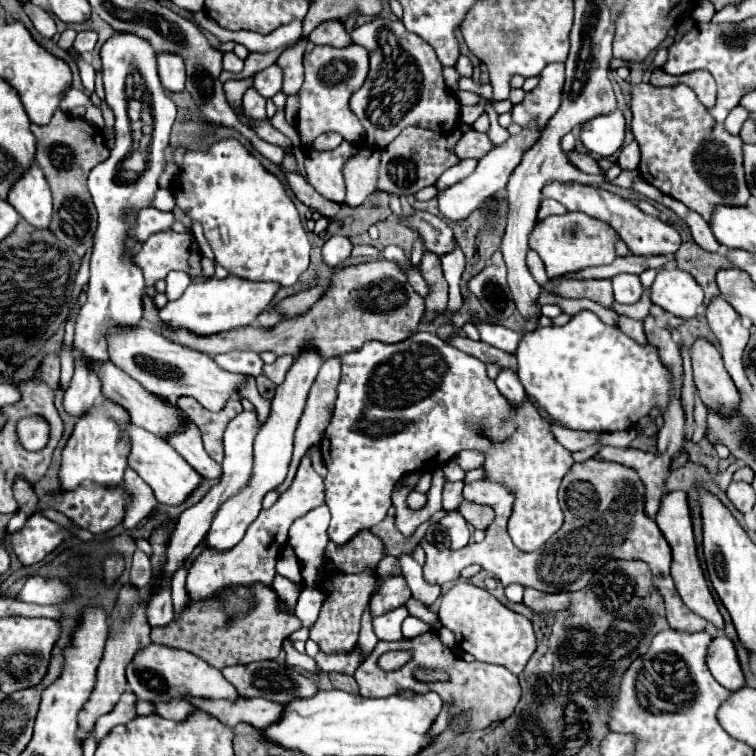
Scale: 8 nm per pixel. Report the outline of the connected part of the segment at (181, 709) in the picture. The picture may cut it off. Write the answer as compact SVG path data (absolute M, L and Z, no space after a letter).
M154 701L158 715L166 717L166 719L174 719L174 721L182 721L182 717L190 717L190 713L200 711L198 707L190 705L188 701L172 701L172 703L164 703L164 701Z

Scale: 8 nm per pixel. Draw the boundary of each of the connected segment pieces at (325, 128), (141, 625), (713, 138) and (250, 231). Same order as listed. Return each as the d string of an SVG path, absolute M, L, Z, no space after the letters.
M352 43L348 47L342 47L342 49L320 45L320 47L314 47L310 55L304 55L304 71L306 71L306 79L304 79L304 85L300 89L300 111L298 111L298 117L296 117L296 131L298 131L298 137L300 137L300 143L302 143L304 151L312 151L312 141L318 135L328 133L328 131L344 135L344 139L350 141L350 143L362 141L364 139L364 129L362 129L359 119L350 111L348 99L366 81L368 51L360 45L356 45L356 43Z
M126 585L126 587L120 589L118 607L112 615L112 627L110 627L110 635L108 635L108 641L106 641L104 657L102 657L100 667L98 667L98 679L96 679L94 691L92 691L88 703L84 705L84 709L80 711L80 715L78 715L78 741L80 743L86 741L86 737L90 735L90 731L96 725L96 719L114 709L120 695L128 689L126 665L134 659L134 653L138 653L138 649L144 649L150 643L152 641L150 641L150 625L146 621L146 605L138 601L138 589L132 587L132 585Z
M640 83L630 87L630 109L632 109L632 135L640 145L640 165L638 173L642 179L652 183L662 193L676 197L686 207L700 213L708 223L710 215L714 215L714 205L730 205L744 207L750 199L750 191L746 189L746 177L742 167L742 139L740 135L732 135L726 127L714 117L710 117L708 109L698 101L696 93L686 85L662 87L654 89L650 83Z
M236 139L218 141L208 149L196 149L186 153L186 169L172 185L176 205L192 219L200 221L204 235L216 255L216 263L230 275L238 275L250 281L274 281L280 287L290 287L308 269L310 243L302 227L296 205L286 195L284 185L270 175L256 157L252 157Z

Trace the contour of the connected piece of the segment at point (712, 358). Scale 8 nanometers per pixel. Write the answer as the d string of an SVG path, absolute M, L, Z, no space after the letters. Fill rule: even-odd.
M696 339L690 353L694 383L704 405L716 411L724 411L726 415L734 415L740 395L728 371L724 369L718 349L708 339Z

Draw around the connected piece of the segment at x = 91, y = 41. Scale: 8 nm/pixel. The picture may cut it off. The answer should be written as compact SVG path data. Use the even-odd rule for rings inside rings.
M82 31L76 35L76 41L74 41L74 49L80 53L80 55L90 55L94 45L98 41L98 35L94 31Z

